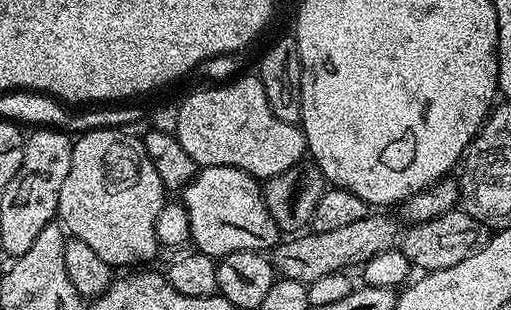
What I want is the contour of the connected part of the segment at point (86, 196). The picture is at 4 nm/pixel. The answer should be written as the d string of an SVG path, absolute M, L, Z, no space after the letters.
M100 129L84 131L74 140L73 161L69 165L69 174L65 176L65 185L61 185L57 219L72 239L85 241L101 261L105 261L112 269L135 269L156 258L161 248L159 231L155 226L159 223L159 214L163 211L163 195L165 188L161 185L161 177L157 177L157 169L153 169L153 161L149 161L149 153L145 153L143 140L137 134L126 135L123 129Z

